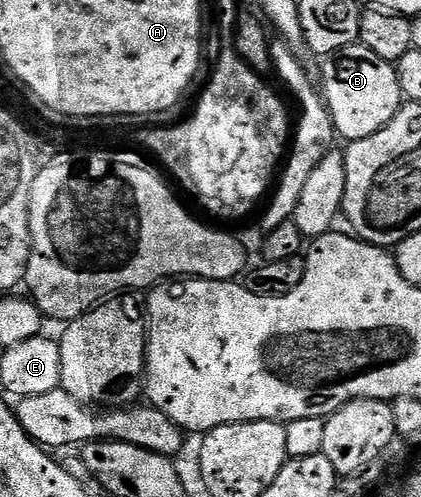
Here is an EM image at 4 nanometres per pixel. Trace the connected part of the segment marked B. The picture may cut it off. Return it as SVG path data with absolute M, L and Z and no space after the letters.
M360 41L353 43L350 47L344 47L342 51L336 51L334 55L328 56L328 58L326 58L322 63L325 64L323 64L321 67L321 83L319 79L319 87L323 92L323 98L325 100L326 107L329 109L329 115L333 119L334 132L336 132L340 138L342 135L342 137L345 138L345 141L362 139L363 137L371 137L375 133L379 133L379 129L383 129L385 126L387 126L388 123L390 123L390 121L396 117L398 111L401 110L403 106L403 96L401 90L399 89L399 77L397 76L396 66L388 63L387 61L383 61L383 57L378 57L376 53L371 53L371 49L364 47Z

